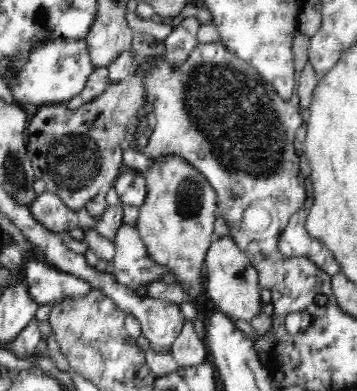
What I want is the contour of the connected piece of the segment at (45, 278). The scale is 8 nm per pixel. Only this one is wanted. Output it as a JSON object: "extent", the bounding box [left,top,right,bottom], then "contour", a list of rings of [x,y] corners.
{"extent":[25,257,92,305],"contour":[[[26,257],[25,282],[37,305],[52,305],[71,297],[83,297],[92,286],[79,277],[47,265],[42,259]]]}

